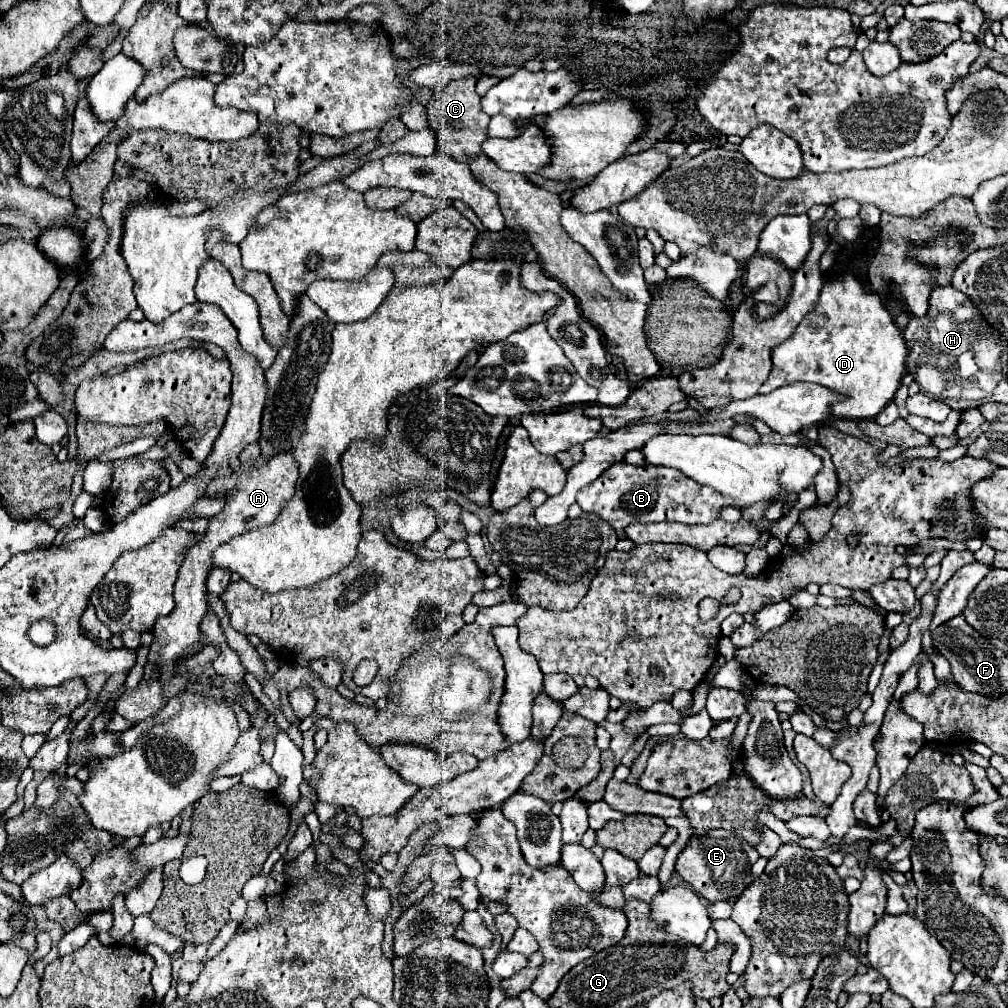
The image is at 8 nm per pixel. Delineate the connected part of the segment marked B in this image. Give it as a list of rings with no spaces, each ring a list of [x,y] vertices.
[[[627,462],[613,464],[595,482],[591,482],[583,490],[579,490],[577,504],[583,508],[583,512],[601,516],[617,532],[619,540],[625,538],[625,534],[623,534],[625,526],[629,526],[633,522],[651,524],[651,522],[663,522],[663,520],[677,520],[677,522],[683,522],[683,524],[709,524],[709,522],[719,518],[721,508],[725,508],[725,506],[739,508],[739,504],[735,504],[731,498],[719,494],[711,486],[703,486],[703,484],[687,478],[679,470],[667,468],[667,466],[653,466],[653,464],[647,464],[647,462],[643,466],[633,466],[633,464],[627,464]]]

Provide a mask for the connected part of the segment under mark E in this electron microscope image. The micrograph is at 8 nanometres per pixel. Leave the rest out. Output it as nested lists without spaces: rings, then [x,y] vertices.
[[[715,830],[703,838],[691,838],[677,858],[677,874],[705,900],[725,902],[733,896],[739,896],[751,884],[751,866],[757,862],[759,854],[749,846],[741,836]]]

